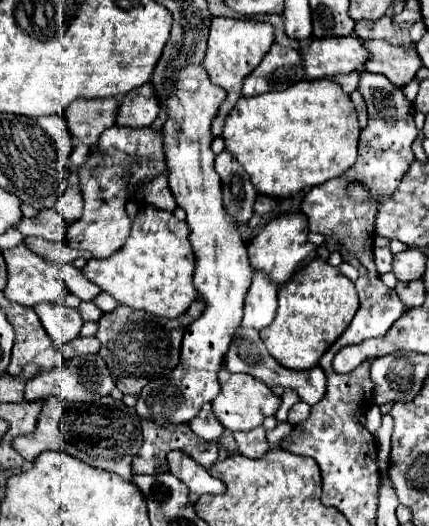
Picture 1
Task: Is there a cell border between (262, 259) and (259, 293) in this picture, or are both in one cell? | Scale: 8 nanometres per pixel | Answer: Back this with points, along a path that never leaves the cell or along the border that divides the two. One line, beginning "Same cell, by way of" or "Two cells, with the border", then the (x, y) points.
Two cells, with the border (253, 272), (262, 273), (265, 277), (267, 277), (268, 280), (271, 281), (271, 285), (274, 285), (275, 289), (277, 289)

